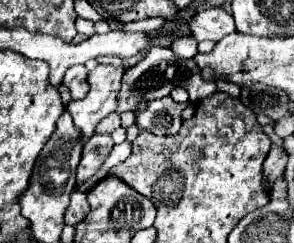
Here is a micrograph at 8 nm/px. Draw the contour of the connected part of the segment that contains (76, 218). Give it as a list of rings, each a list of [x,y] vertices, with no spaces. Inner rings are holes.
[[[74,190],[74,192],[72,192],[72,198],[70,198],[70,206],[68,206],[66,212],[64,212],[64,222],[74,226],[76,222],[82,222],[82,220],[86,218],[88,210],[90,210],[90,206],[88,206],[86,194]]]

